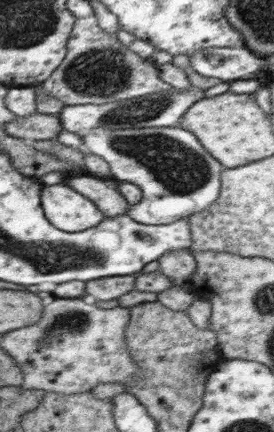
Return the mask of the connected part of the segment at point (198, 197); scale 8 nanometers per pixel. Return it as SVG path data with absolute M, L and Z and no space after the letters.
M180 127L174 128L132 128L132 129L93 129L81 135L86 152L99 157L108 164L113 178L120 183L130 183L140 188L142 196L136 203L138 210L132 218L142 224L170 224L180 218L190 217L208 209L221 194L221 180L218 174L222 166L204 152L192 132L186 132Z

